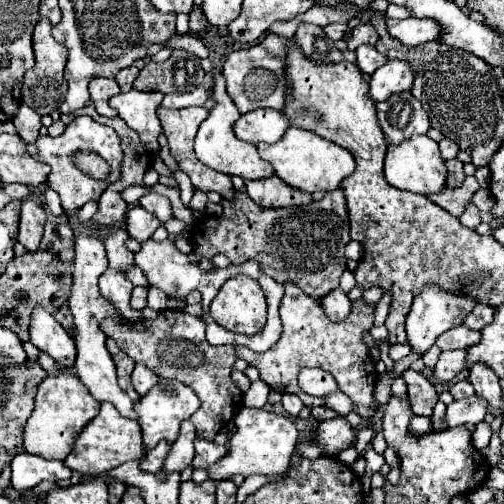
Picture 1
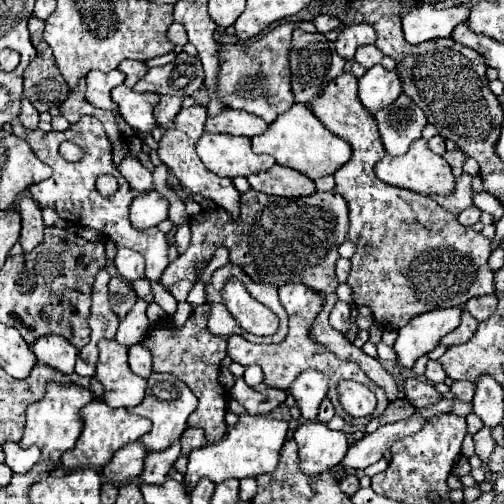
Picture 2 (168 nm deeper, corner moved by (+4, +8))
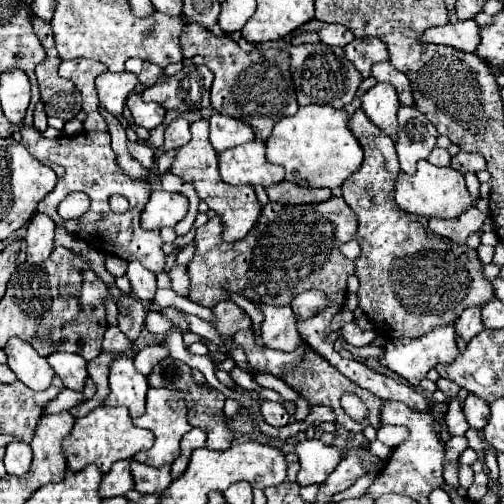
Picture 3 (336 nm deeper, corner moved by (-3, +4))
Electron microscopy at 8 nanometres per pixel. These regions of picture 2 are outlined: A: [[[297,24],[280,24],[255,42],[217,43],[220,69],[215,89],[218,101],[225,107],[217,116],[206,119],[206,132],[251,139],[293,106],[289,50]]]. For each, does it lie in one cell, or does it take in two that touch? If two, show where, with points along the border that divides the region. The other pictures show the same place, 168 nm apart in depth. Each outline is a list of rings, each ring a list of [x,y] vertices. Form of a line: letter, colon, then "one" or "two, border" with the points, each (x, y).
A: two, border (225, 107), (255, 114), (266, 125)

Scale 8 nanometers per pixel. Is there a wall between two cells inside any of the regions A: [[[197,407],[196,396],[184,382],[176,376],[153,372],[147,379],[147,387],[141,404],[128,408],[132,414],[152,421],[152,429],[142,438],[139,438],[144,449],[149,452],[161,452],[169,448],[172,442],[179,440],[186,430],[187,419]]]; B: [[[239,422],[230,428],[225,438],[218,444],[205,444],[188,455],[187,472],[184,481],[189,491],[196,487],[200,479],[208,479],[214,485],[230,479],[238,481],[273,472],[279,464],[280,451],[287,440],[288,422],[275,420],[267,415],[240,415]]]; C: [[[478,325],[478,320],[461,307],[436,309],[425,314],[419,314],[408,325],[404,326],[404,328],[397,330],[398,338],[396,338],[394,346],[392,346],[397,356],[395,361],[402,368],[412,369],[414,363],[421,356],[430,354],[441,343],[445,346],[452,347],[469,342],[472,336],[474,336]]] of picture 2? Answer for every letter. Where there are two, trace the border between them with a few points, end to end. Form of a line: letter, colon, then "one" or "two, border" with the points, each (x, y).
A: one
B: one
C: two, border (461, 308), (459, 324), (449, 331), (440, 340), (441, 342)

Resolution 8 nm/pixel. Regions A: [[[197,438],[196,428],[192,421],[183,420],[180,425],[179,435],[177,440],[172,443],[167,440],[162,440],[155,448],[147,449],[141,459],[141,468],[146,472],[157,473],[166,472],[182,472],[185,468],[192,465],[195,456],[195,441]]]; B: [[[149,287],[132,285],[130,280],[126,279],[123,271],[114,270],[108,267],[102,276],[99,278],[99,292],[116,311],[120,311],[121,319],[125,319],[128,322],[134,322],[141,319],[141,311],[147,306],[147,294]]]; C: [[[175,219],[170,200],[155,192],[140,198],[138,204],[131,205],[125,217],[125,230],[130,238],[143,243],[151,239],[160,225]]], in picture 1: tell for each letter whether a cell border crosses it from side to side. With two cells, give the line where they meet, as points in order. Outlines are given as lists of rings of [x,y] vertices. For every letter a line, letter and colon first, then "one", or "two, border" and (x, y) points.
A: two, border (172, 443), (163, 461), (162, 470)
B: two, border (135, 287), (131, 291), (129, 304), (139, 312)
C: two, border (137, 204), (149, 211), (161, 224)

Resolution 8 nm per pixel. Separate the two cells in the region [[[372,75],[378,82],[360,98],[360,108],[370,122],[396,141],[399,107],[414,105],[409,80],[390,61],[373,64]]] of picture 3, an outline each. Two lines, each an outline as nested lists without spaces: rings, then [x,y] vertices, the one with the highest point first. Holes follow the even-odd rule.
[[[390,61],[373,64],[372,75],[378,82],[388,82],[392,84],[392,87],[395,87],[401,105],[414,105],[414,98],[407,76],[393,67]]]
[[[377,82],[369,88],[361,99],[361,109],[370,122],[378,126],[391,138],[396,141],[398,135],[398,114],[400,104],[399,96],[388,82]]]

